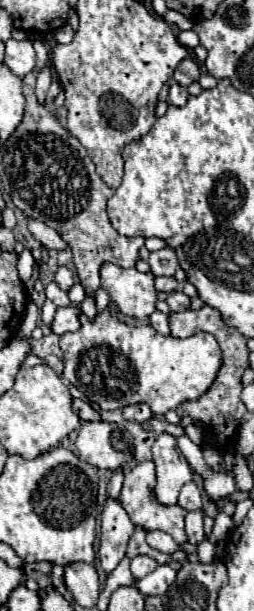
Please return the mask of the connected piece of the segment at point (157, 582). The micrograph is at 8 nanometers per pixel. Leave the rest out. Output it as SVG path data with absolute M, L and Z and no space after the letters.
M160 565L156 567L154 573L146 575L144 579L138 579L134 585L142 595L164 595L168 587L174 583L174 579L176 579L176 571L168 565Z

